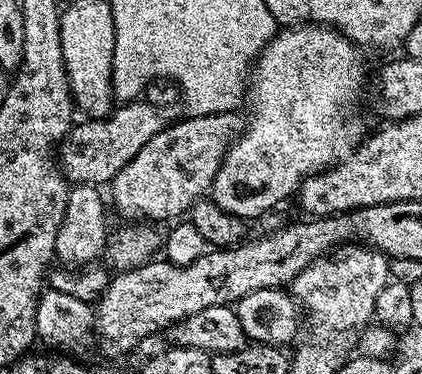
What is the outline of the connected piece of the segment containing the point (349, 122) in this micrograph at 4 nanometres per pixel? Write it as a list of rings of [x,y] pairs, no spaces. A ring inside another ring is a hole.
[[[300,24],[297,26],[286,26],[281,30],[275,31],[273,38],[263,48],[262,53],[253,65],[252,75],[248,80],[248,104],[250,100],[251,120],[247,119],[245,121],[242,135],[226,151],[224,162],[214,179],[212,199],[216,202],[216,206],[220,206],[220,210],[228,210],[228,214],[236,214],[247,222],[253,221],[253,216],[265,217],[267,213],[274,210],[277,204],[284,203],[289,196],[291,199],[297,193],[298,187],[300,187],[306,177],[314,176],[317,172],[324,172],[328,168],[333,168],[345,156],[350,156],[354,153],[355,148],[363,143],[364,140],[362,124],[354,117],[354,100],[359,98],[362,92],[362,83],[366,80],[366,64],[362,61],[361,55],[363,56],[363,53],[358,45],[352,43],[347,36],[341,36],[336,29],[327,28],[324,24]]]

